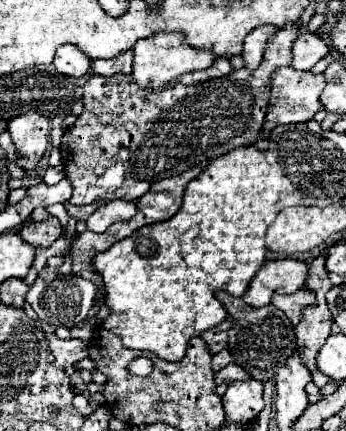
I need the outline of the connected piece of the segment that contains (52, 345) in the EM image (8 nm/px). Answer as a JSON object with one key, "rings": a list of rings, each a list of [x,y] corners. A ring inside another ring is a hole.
{"rings":[[[47,335],[49,339],[49,349],[55,355],[55,365],[61,369],[73,367],[75,363],[79,363],[81,359],[87,357],[87,345],[81,343],[79,339],[69,339],[69,341],[61,341],[57,335]]]}

